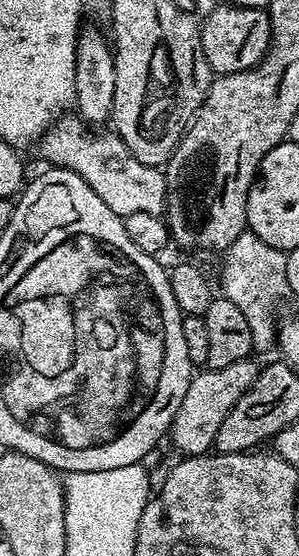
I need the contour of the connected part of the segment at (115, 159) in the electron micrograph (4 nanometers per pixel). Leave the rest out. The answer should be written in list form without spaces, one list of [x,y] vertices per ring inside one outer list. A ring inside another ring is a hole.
[[[79,117],[52,122],[38,140],[37,148],[48,159],[48,164],[64,167],[77,173],[121,217],[144,211],[162,216],[167,210],[167,177],[158,167],[147,167],[114,133],[90,135],[88,124]]]

